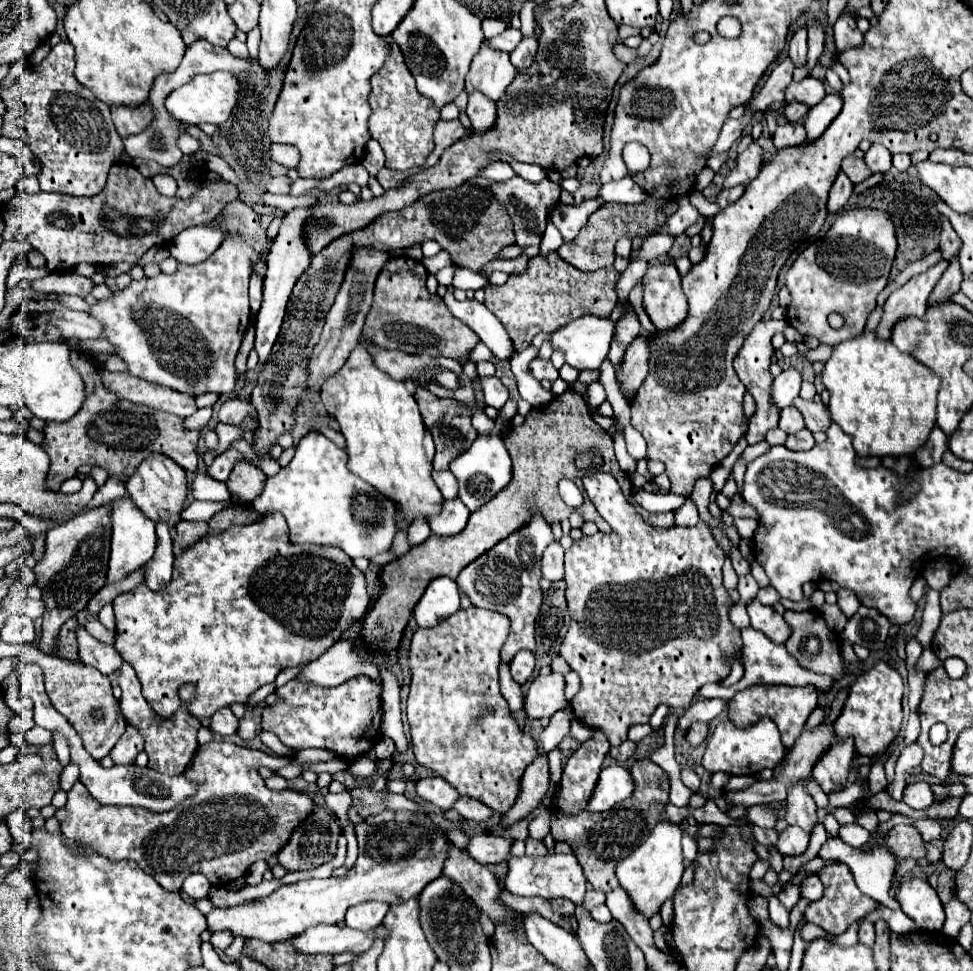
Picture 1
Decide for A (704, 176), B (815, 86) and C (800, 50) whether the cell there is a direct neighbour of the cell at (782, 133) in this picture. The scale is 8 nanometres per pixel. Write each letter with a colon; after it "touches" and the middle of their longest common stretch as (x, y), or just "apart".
A: apart
B: apart
C: apart

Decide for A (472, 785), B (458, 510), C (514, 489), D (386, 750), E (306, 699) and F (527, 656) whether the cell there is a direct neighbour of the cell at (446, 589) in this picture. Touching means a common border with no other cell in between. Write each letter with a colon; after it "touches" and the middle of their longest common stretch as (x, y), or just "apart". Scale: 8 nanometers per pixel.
A: touches (441, 621)
B: apart
C: touches (427, 587)
D: apart
E: apart
F: apart

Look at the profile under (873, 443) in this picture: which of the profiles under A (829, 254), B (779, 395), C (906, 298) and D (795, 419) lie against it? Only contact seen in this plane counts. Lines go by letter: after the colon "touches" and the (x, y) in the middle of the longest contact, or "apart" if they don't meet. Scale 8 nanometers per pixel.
A: touches (847, 340)
B: apart
C: touches (880, 336)
D: apart

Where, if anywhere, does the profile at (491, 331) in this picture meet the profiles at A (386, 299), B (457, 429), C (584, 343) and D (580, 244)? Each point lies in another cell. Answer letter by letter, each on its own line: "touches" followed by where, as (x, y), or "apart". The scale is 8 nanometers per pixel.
A: touches (459, 319)
B: apart
C: apart
D: apart

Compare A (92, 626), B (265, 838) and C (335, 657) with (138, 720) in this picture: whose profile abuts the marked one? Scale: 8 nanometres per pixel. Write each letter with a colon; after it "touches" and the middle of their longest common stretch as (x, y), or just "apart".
A: apart
B: touches (191, 759)
C: apart

